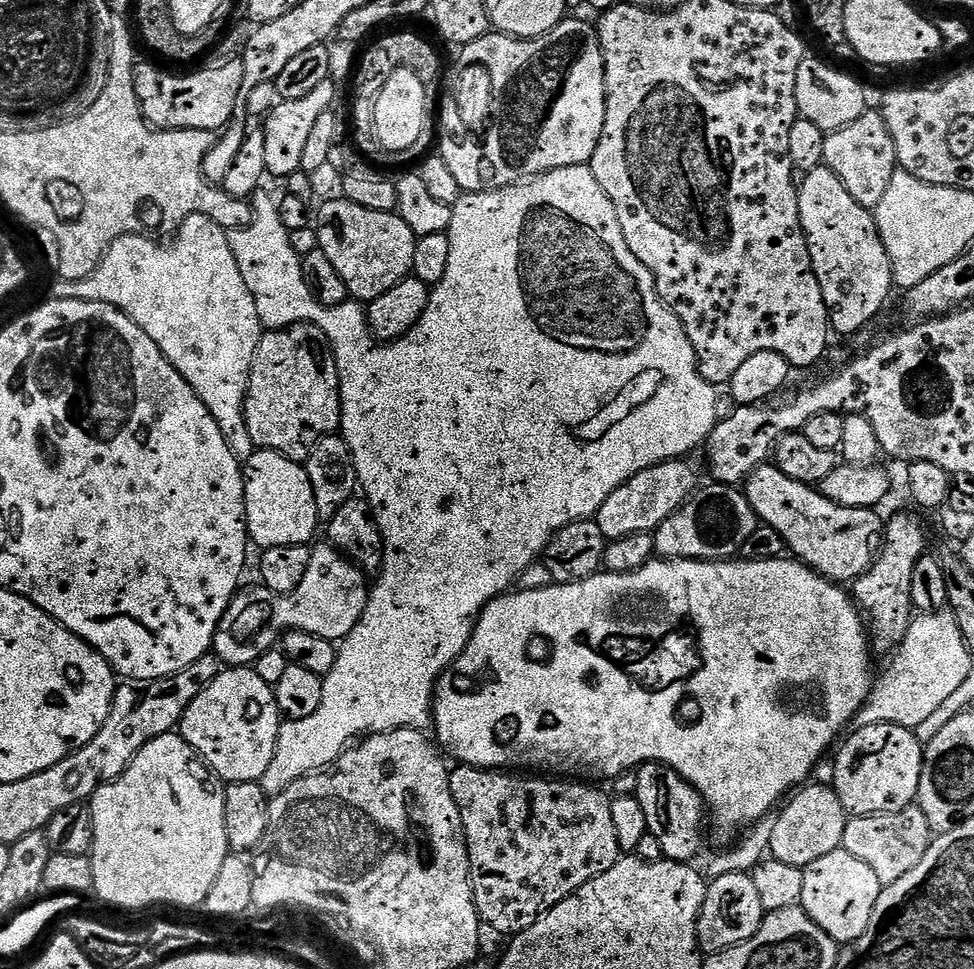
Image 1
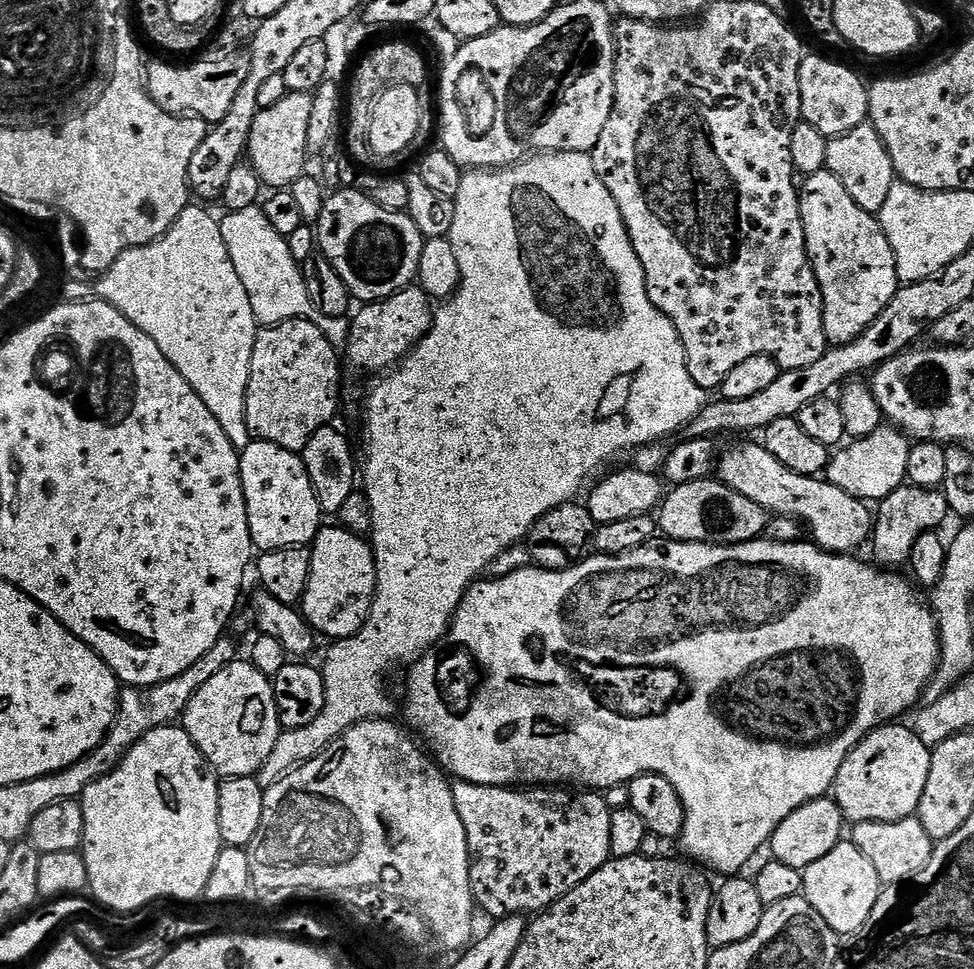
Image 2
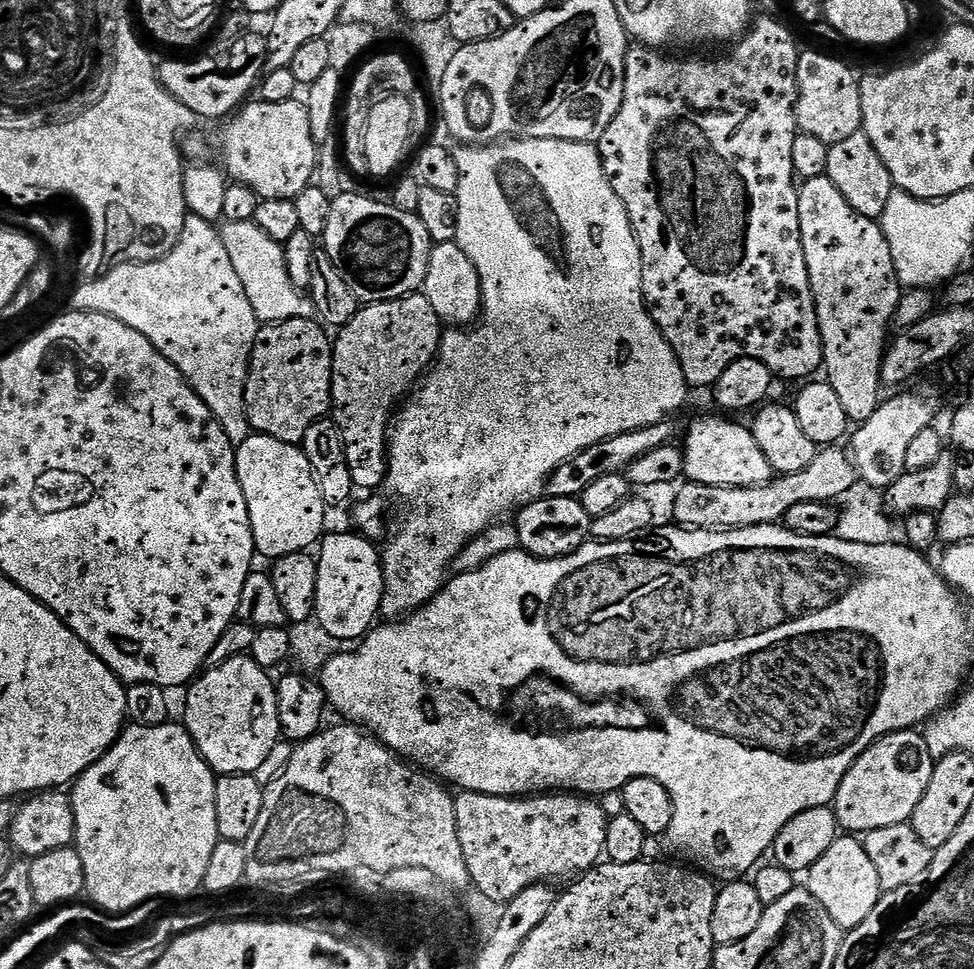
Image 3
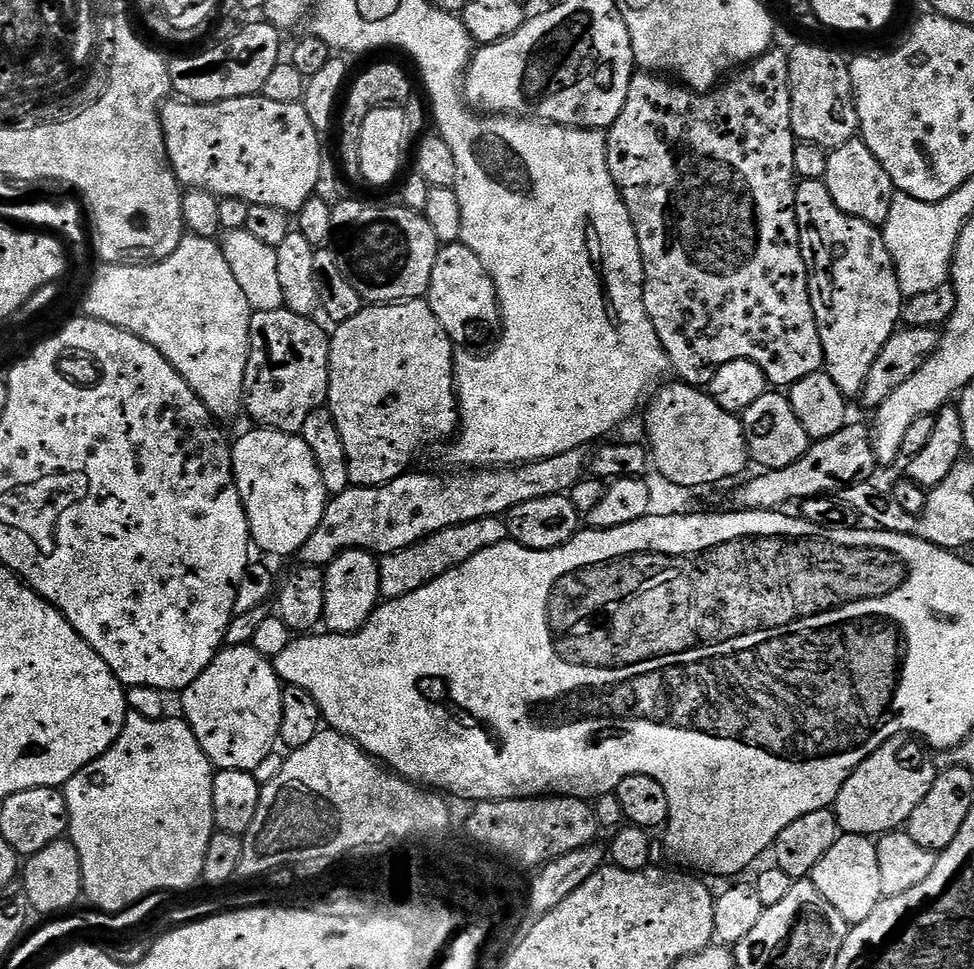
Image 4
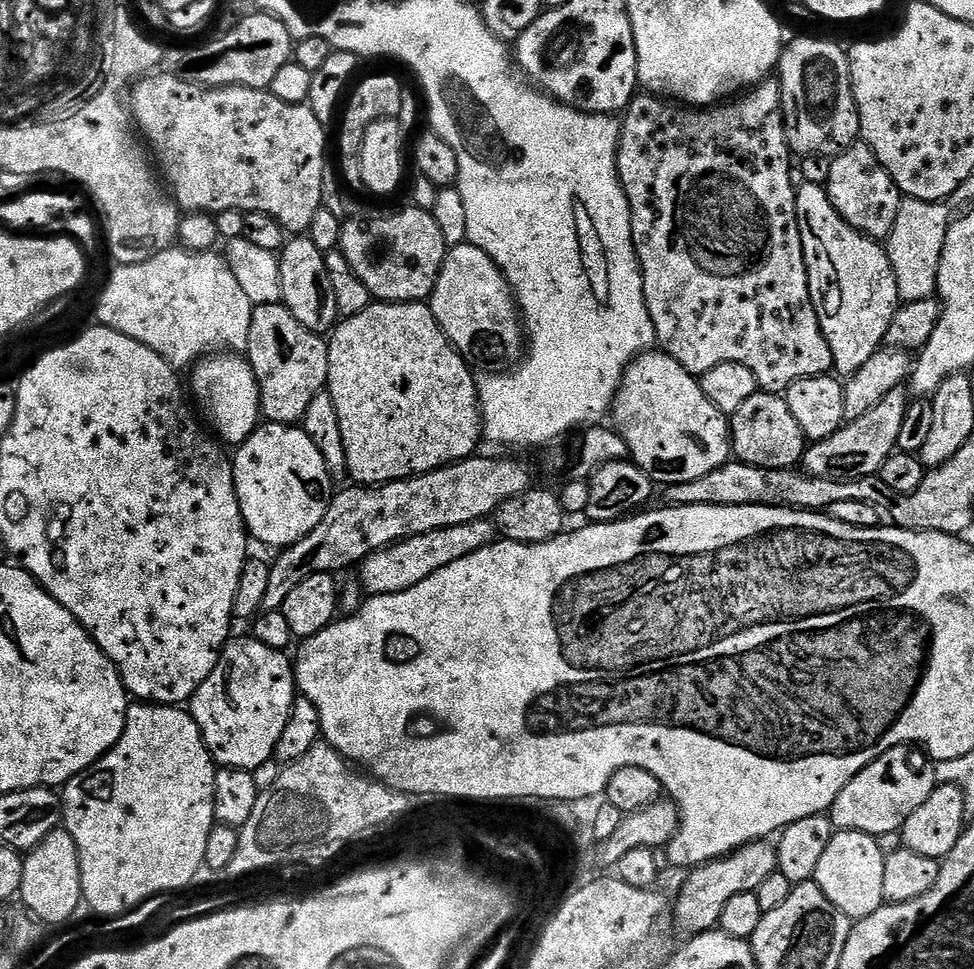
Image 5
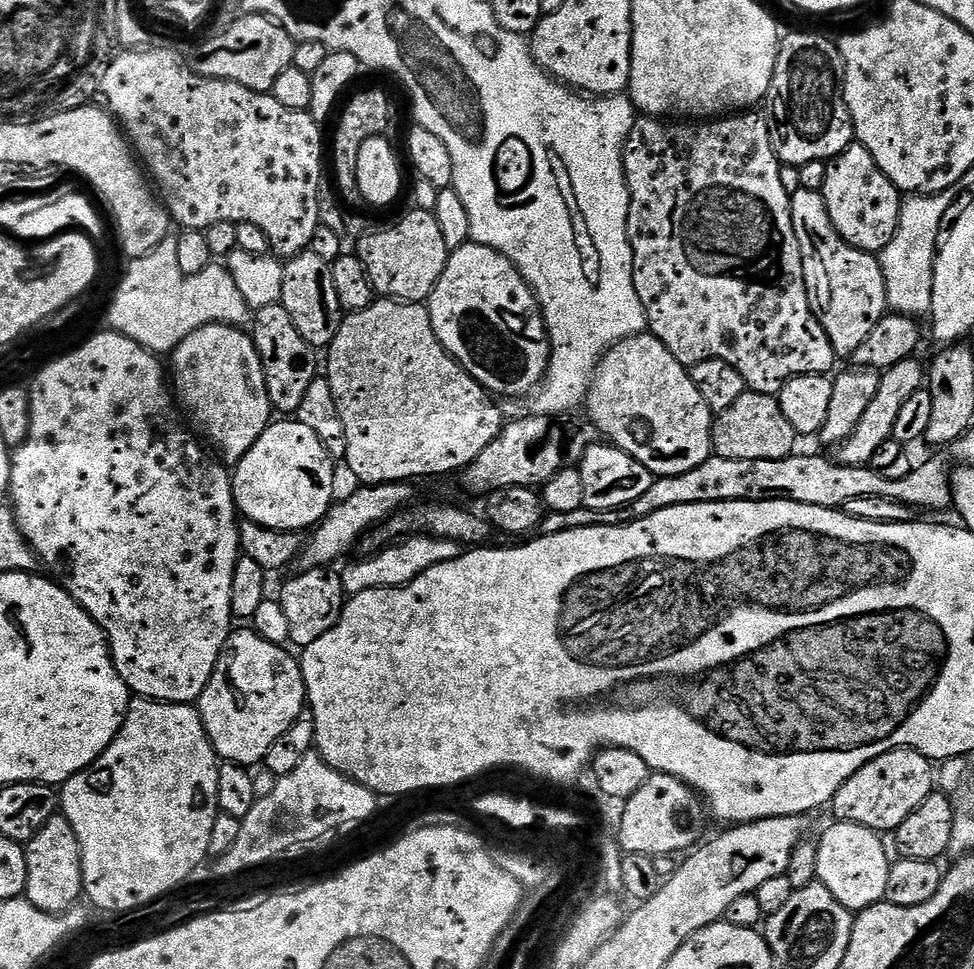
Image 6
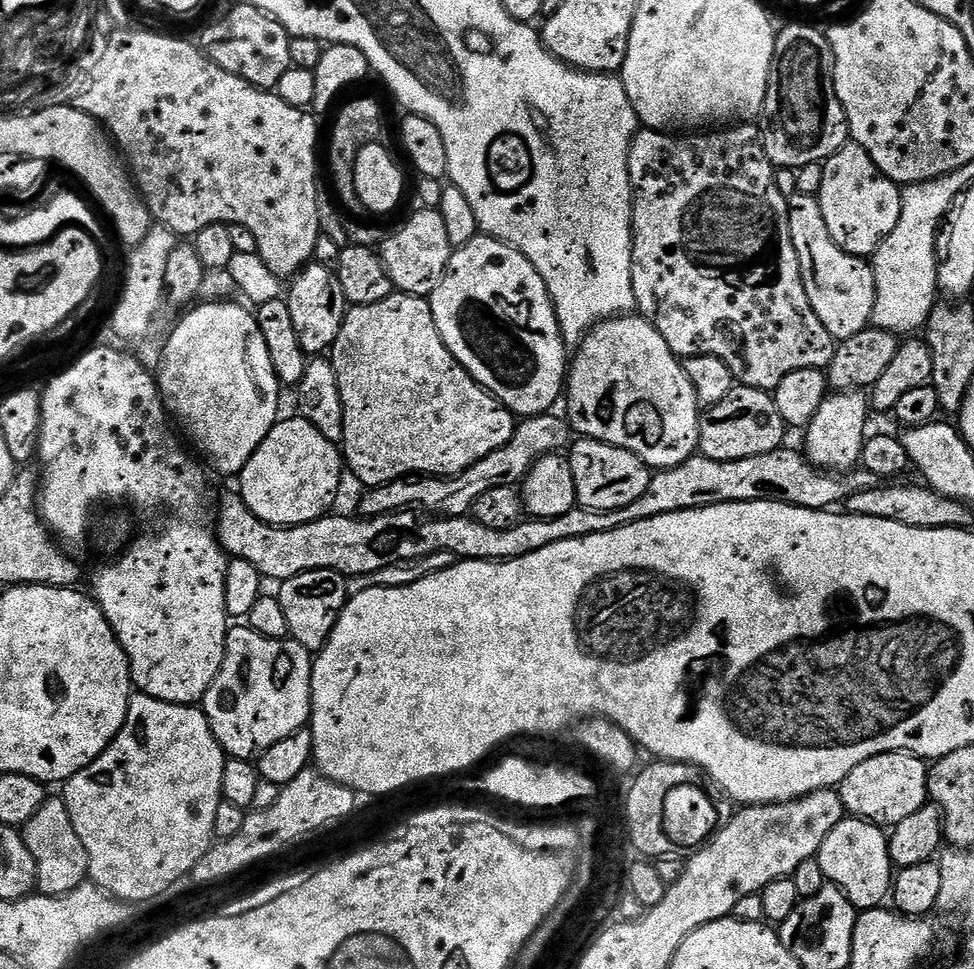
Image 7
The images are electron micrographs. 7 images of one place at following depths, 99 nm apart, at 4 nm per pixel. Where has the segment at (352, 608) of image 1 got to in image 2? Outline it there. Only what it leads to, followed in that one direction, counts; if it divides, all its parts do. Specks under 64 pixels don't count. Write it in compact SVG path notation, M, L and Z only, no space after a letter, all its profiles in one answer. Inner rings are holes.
M334 524L334 526L321 527L316 533L311 550L310 582L307 583L307 589L300 603L304 619L311 625L313 631L330 637L330 640L353 636L365 624L372 609L373 598L376 596L377 568L372 545L365 537Z

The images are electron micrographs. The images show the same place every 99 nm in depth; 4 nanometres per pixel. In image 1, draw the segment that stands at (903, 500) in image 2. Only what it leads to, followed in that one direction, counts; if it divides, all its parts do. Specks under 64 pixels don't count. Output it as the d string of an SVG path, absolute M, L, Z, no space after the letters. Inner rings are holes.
M900 512L891 521L885 523L882 547L872 562L871 568L851 585L850 592L861 613L872 612L870 620L870 648L873 653L895 653L906 638L908 629L913 627L914 609L910 598L910 581L914 575L914 566L926 554L928 532L924 524L915 516L917 513Z

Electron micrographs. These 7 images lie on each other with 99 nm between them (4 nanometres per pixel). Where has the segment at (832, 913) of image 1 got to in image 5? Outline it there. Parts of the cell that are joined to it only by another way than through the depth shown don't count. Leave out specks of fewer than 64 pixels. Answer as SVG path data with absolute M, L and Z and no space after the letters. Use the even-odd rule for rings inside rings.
M840 830L833 835L830 846L826 846L818 862L814 877L816 885L822 894L826 894L826 898L830 898L832 905L853 922L865 920L886 903L882 894L882 866L886 852L880 849L880 844L881 841L875 836Z

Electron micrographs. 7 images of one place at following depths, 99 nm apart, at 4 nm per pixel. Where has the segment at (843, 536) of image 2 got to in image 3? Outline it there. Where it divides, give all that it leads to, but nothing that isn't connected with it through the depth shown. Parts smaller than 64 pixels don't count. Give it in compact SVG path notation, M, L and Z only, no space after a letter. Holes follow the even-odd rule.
M720 416L704 418L694 423L689 430L687 428L682 443L684 476L693 484L727 488L749 488L768 483L774 473L770 462L766 462L766 454L762 454L762 446L754 442L751 427L747 423L735 424L732 421L735 419Z

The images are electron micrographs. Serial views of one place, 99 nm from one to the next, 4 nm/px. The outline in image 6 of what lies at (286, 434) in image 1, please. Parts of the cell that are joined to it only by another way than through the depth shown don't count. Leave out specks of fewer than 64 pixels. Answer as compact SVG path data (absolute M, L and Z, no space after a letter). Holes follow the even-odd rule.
M281 303L255 309L250 320L250 335L260 355L266 378L266 394L270 394L273 409L280 414L296 413L298 406L302 406L306 390L310 390L310 382L318 378L317 349L298 334L293 319Z

